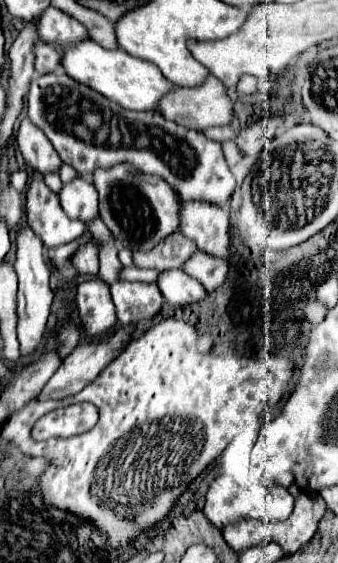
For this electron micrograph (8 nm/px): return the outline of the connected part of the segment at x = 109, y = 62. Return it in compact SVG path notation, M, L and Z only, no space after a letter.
M81 41L81 45L67 47L63 51L63 67L75 81L99 91L103 97L117 101L117 105L129 111L157 111L161 97L175 89L153 63L135 59L121 49L103 49L95 41Z

